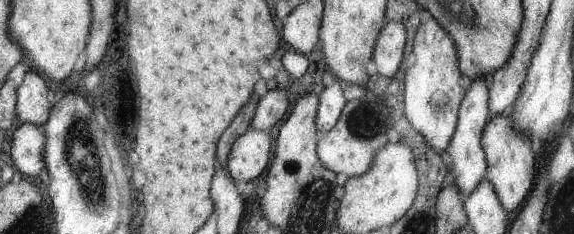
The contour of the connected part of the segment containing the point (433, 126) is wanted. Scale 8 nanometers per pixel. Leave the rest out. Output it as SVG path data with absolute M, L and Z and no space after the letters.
M430 17L426 23L421 23L416 30L414 43L414 65L408 66L404 77L403 112L412 127L434 149L438 155L446 153L459 125L459 109L464 97L464 89L460 87L460 69L458 48L454 40L443 26Z

